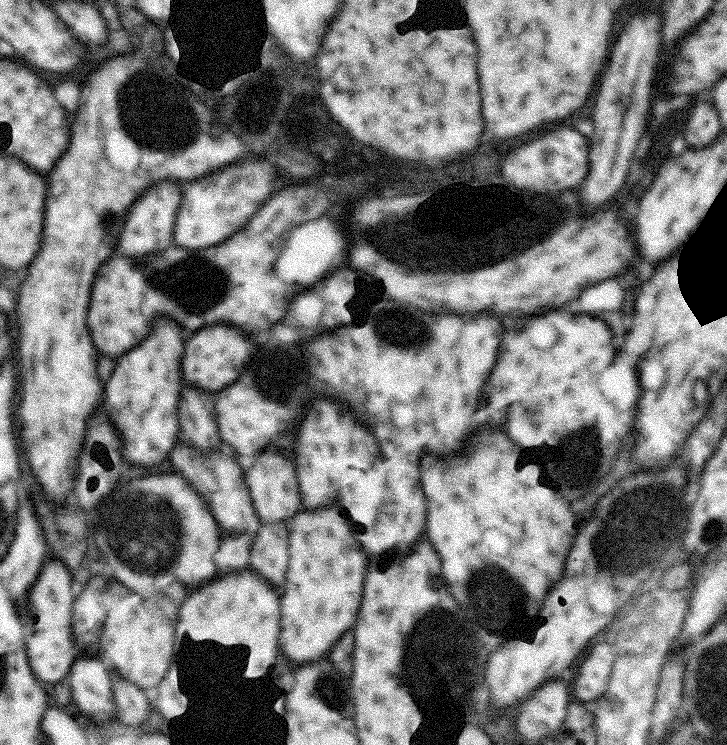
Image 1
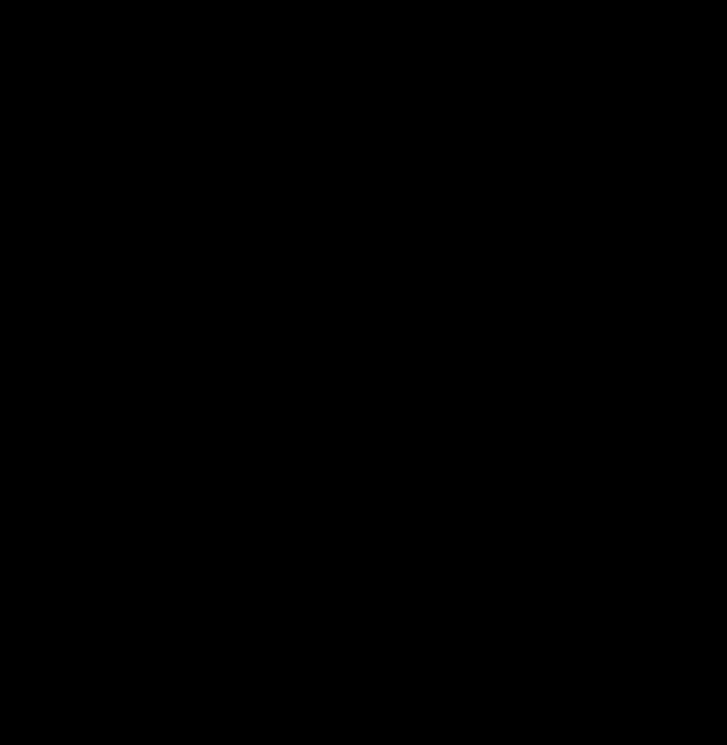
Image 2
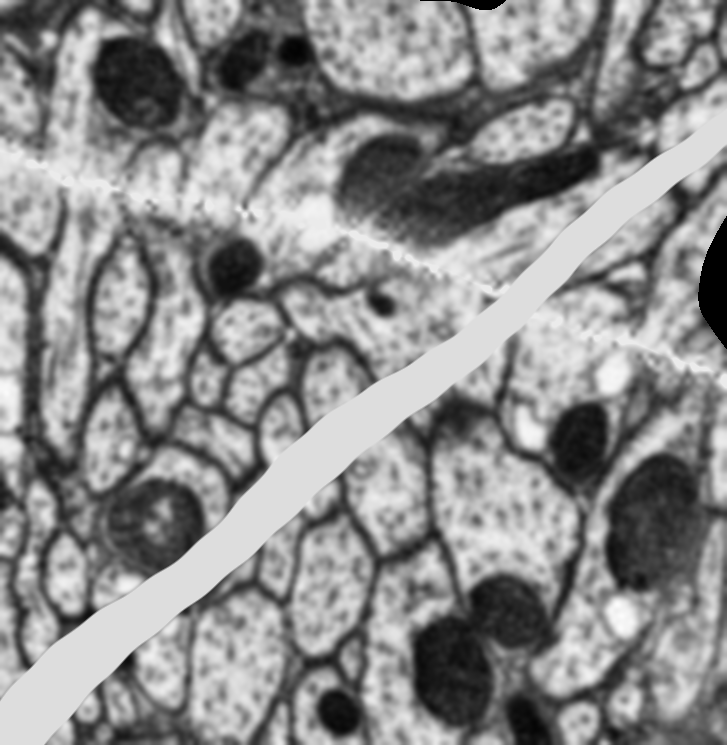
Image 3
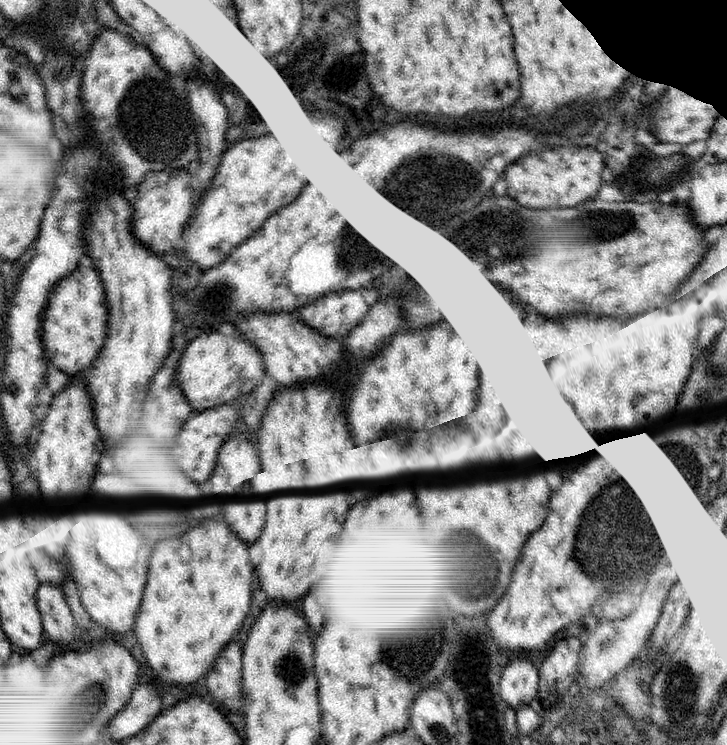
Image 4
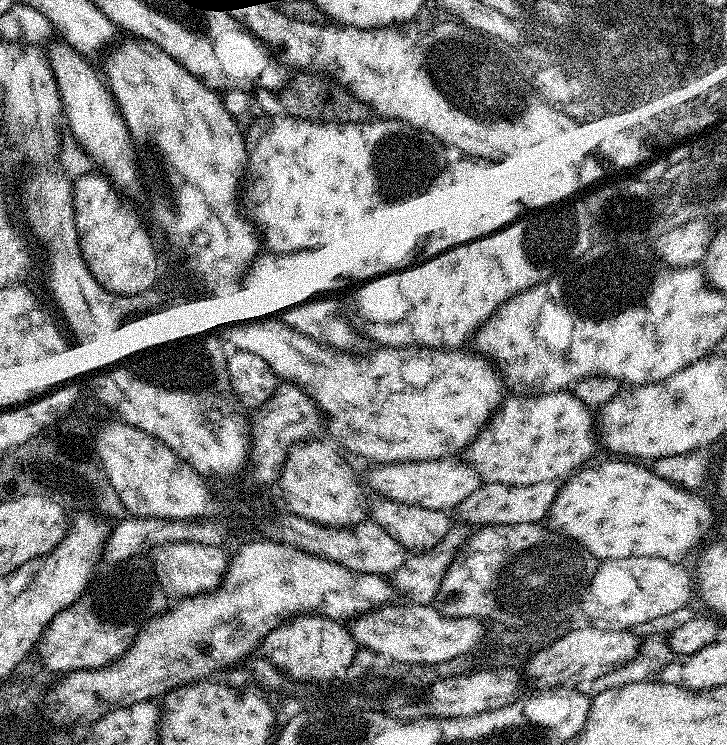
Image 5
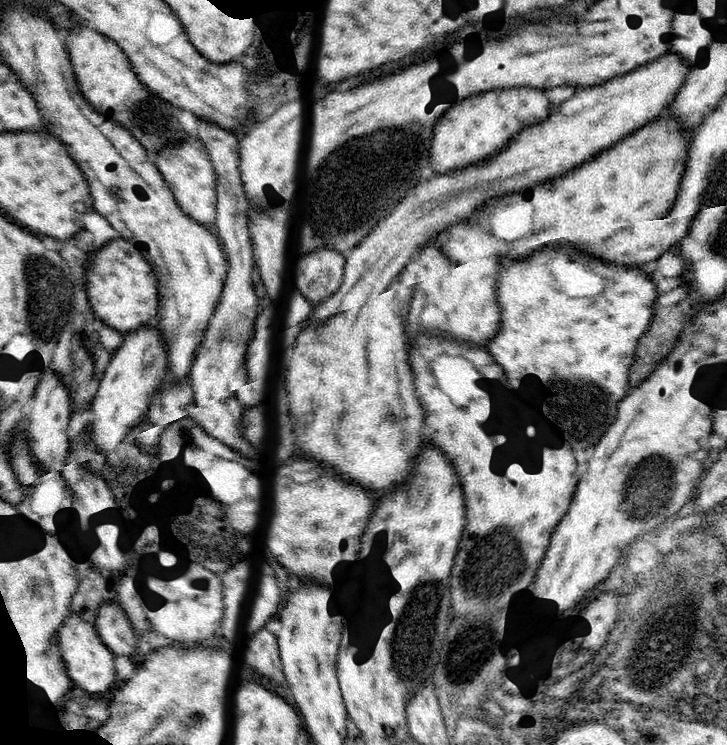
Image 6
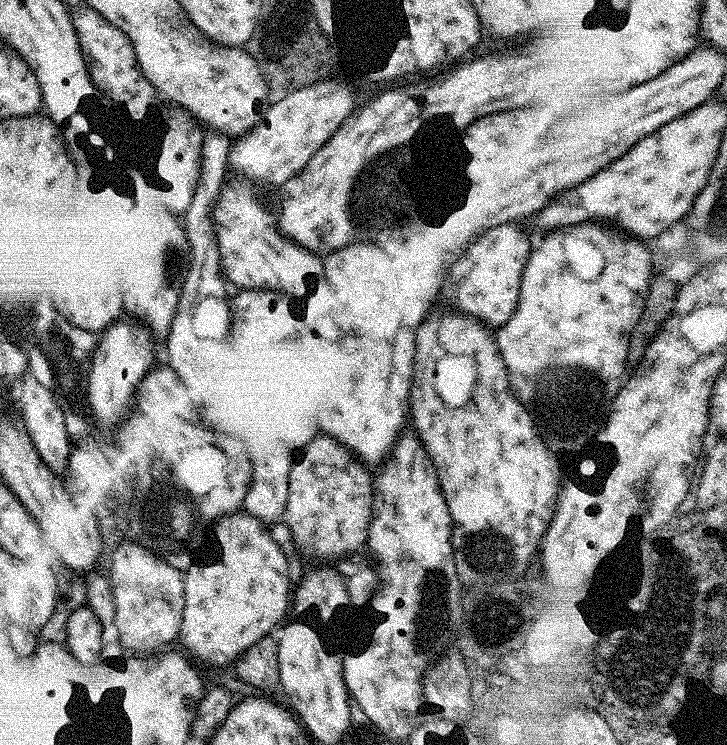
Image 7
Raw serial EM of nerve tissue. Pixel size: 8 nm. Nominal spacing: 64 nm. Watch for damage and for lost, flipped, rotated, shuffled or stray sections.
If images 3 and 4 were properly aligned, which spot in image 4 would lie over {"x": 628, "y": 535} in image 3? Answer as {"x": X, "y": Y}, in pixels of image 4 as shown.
{"x": 592, "y": 536}

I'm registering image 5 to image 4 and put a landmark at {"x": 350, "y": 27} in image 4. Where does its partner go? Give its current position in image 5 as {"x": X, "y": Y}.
{"x": 28, "y": 449}

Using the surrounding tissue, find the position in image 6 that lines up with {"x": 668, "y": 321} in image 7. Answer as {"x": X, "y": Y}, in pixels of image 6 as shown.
{"x": 672, "y": 336}

